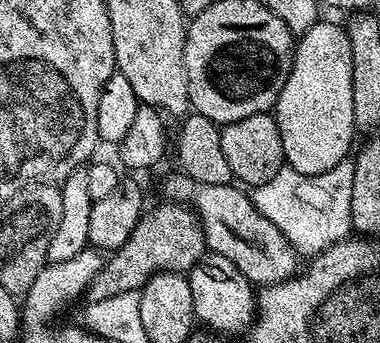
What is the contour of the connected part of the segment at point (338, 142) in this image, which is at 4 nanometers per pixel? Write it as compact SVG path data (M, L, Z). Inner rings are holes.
M318 21L305 35L296 40L293 64L287 81L275 104L275 118L279 125L279 137L283 137L283 153L288 167L295 173L318 175L335 169L335 165L350 158L349 146L353 143L355 128L351 109L351 43L349 32L337 23Z

